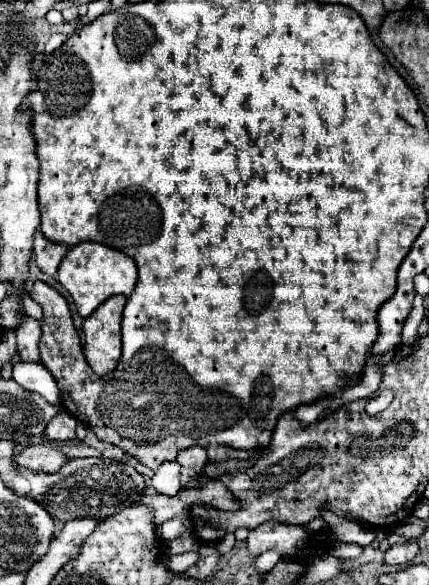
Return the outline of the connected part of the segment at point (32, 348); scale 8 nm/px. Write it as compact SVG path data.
M25 315L23 327L17 329L17 351L21 361L41 361L39 355L39 339L41 339L41 325Z

